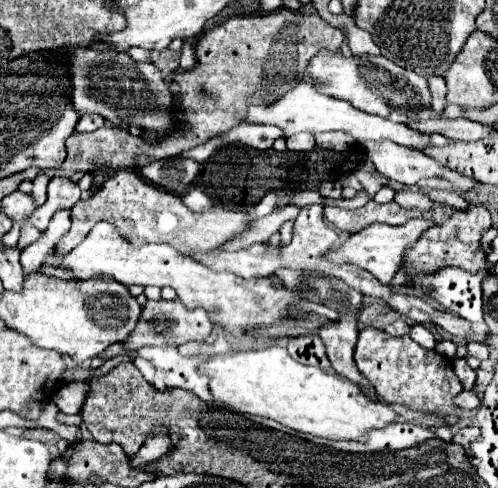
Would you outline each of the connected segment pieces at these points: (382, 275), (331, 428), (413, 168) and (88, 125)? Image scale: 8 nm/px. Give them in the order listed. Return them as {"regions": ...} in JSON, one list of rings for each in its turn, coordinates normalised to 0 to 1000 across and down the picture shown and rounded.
{"regions":[[[[835,443],[835,447],[823,447],[815,459],[803,459],[803,463],[779,463],[779,459],[743,459],[735,463],[731,471],[707,480],[679,512],[671,516],[659,516],[655,529],[671,541],[691,541],[691,537],[703,537],[703,541],[715,541],[731,553],[739,553],[743,561],[751,561],[763,578],[779,582],[791,561],[803,553],[807,537],[811,537],[811,520],[823,504],[831,504],[843,484],[867,467],[876,455],[871,451],[855,451],[851,443]]],[[[558,705],[430,730],[406,742],[398,758],[422,775],[418,791],[430,824],[478,844],[546,857],[610,889],[663,902],[727,902],[735,881],[779,873],[795,857],[787,832],[763,820],[743,820],[719,787],[635,750],[602,746]]],[[[779,287],[735,291],[731,303],[739,324],[751,332],[755,348],[763,348],[771,361],[787,369],[815,377],[819,385],[835,381],[847,365],[863,365],[863,361],[892,361],[920,389],[940,389],[952,381],[948,365],[936,365],[912,348],[892,344],[888,336],[859,324],[843,307],[815,303]]],[[[165,238],[165,242],[157,246],[153,270],[157,270],[157,275],[165,275],[165,270],[189,270],[189,266],[197,266],[197,262],[205,262],[205,258],[209,258],[205,238]]]]}

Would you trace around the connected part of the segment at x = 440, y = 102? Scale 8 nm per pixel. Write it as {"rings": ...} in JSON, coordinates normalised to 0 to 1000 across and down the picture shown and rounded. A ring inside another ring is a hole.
{"rings":[[[863,156],[855,160],[859,164],[859,180],[863,180],[863,193],[867,193],[867,221],[876,230],[888,230],[892,217],[896,217],[896,172],[892,172],[892,160],[888,156]]]}

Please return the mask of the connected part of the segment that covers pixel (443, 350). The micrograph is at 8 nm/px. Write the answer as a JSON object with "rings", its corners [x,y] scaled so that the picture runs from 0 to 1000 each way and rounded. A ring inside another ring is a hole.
{"rings":[[[888,697],[878,703],[876,719],[896,730],[896,734],[912,736],[916,730],[918,709],[904,697]]]}

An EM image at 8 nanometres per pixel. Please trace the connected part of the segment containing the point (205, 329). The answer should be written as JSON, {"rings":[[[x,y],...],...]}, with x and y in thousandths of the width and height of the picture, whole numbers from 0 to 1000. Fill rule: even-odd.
{"rings":[[[297,615],[285,631],[281,656],[273,672],[261,680],[257,697],[249,701],[253,721],[277,717],[297,705],[369,705],[382,697],[410,697],[426,676],[426,660],[418,656],[418,643],[406,631],[378,635],[361,615],[337,619],[337,615]]]}

